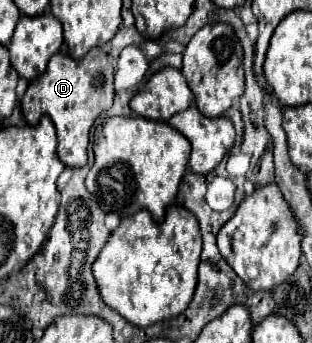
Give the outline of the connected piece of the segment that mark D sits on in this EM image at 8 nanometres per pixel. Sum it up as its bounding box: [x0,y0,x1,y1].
[20,47,114,167]

